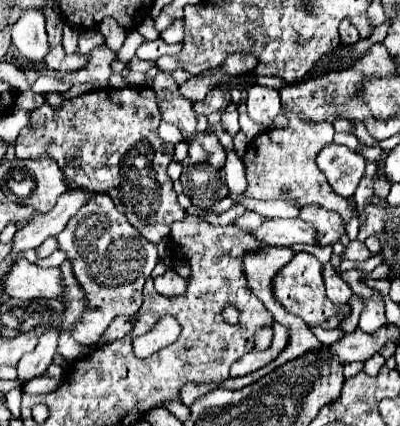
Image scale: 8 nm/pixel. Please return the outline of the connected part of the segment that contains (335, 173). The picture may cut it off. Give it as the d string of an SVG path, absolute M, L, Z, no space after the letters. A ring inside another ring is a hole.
M332 142L318 154L318 166L328 176L332 190L350 198L364 178L366 160L358 152Z

